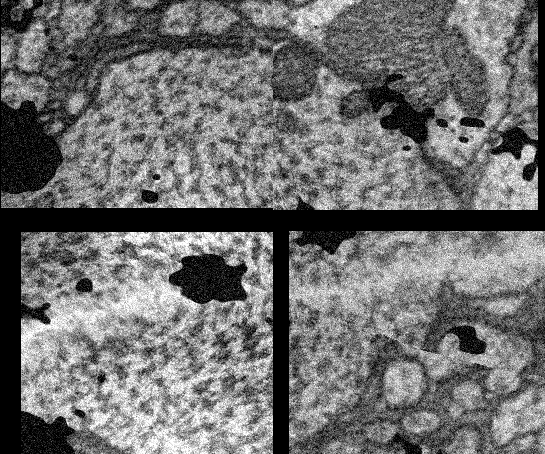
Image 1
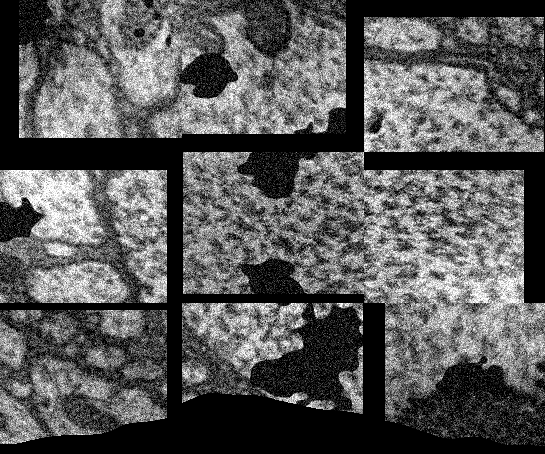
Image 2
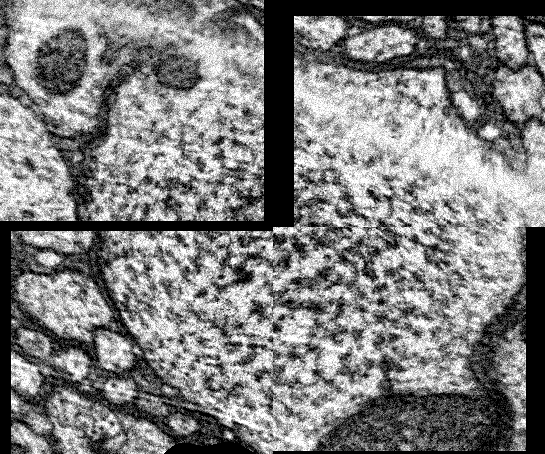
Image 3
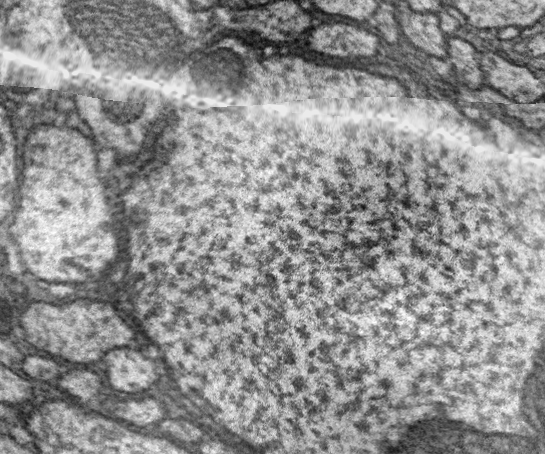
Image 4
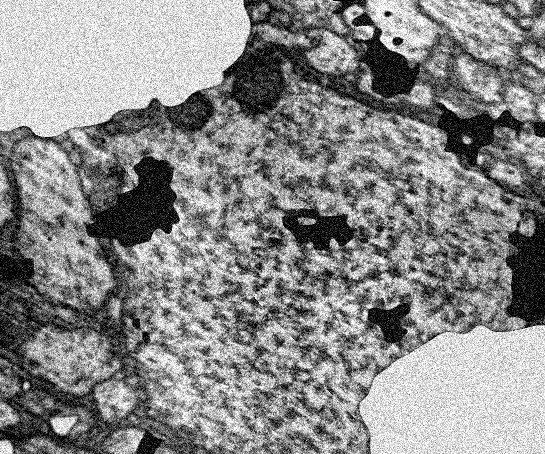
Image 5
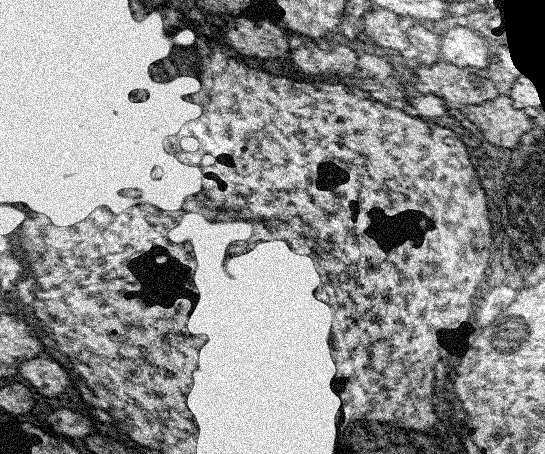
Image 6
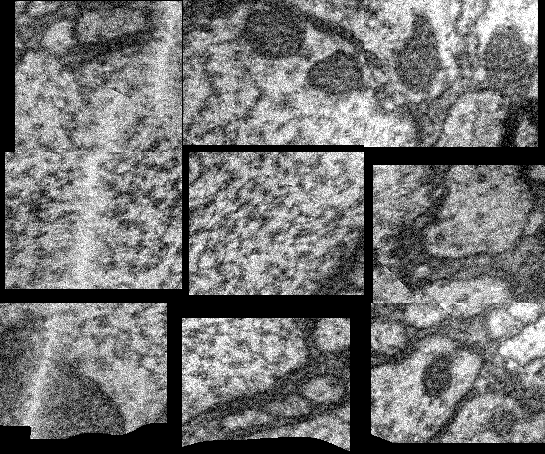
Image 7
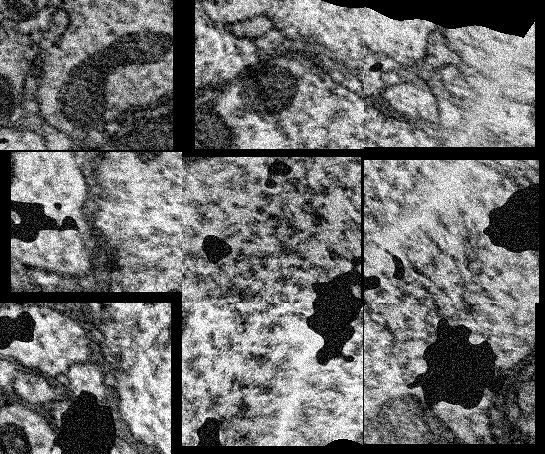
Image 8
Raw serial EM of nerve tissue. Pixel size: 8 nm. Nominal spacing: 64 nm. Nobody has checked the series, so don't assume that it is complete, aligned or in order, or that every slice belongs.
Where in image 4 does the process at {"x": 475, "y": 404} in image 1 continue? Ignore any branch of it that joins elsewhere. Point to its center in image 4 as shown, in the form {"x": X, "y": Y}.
{"x": 82, "y": 384}

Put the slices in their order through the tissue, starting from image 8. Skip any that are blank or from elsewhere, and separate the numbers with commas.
8, 7, 6, 5, 4, 3, 2, 1

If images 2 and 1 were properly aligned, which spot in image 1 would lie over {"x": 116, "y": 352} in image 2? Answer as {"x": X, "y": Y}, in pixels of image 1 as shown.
{"x": 408, "y": 415}

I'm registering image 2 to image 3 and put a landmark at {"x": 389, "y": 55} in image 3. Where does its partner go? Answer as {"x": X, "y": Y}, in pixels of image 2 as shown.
{"x": 417, "y": 48}

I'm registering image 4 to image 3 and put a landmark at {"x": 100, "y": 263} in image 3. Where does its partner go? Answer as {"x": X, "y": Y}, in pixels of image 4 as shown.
{"x": 124, "y": 289}

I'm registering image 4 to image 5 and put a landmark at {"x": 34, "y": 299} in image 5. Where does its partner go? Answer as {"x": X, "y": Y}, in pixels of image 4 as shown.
{"x": 23, "y": 275}

